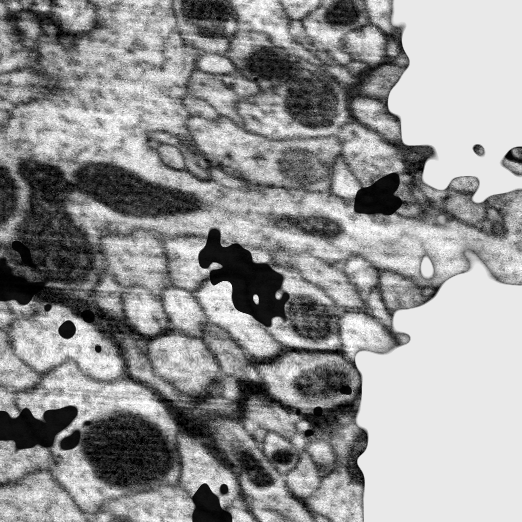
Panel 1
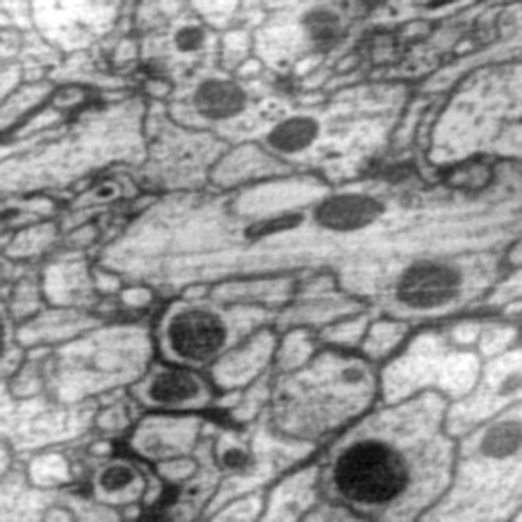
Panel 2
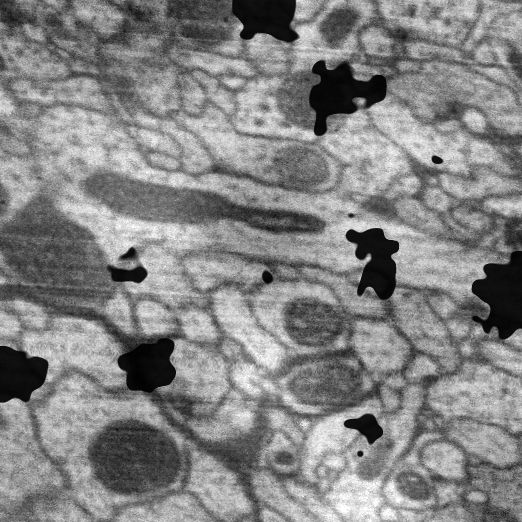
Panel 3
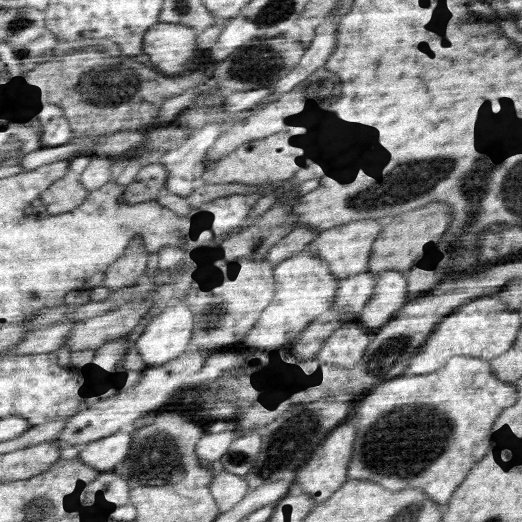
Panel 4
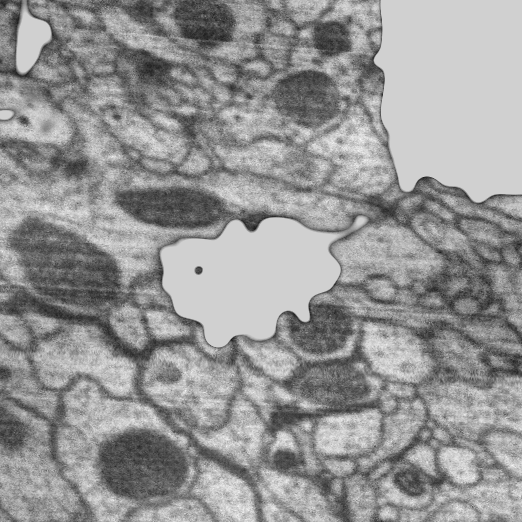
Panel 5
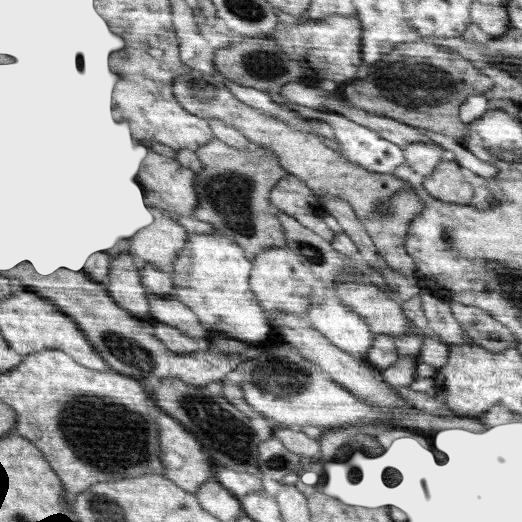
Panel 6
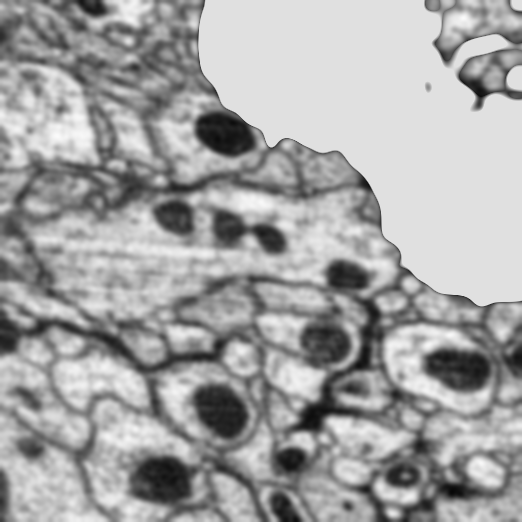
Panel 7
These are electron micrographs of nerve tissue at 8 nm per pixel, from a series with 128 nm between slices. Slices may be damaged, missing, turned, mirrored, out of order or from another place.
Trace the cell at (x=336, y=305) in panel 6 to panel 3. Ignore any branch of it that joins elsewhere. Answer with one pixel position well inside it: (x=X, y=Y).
(x=380, y=347)

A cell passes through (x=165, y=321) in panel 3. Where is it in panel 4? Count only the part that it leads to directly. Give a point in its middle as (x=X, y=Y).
(x=390, y=292)

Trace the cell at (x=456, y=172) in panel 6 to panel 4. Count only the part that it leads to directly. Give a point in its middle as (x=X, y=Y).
(x=59, y=198)

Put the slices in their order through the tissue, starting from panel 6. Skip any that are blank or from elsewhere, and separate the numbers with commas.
6, 4, 1, 3, 5, 2, 7

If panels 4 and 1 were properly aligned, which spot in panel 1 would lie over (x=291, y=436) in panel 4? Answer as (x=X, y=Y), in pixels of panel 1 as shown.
(x=230, y=436)

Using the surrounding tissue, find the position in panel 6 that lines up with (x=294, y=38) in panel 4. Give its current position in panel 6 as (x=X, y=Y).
(x=227, y=38)

